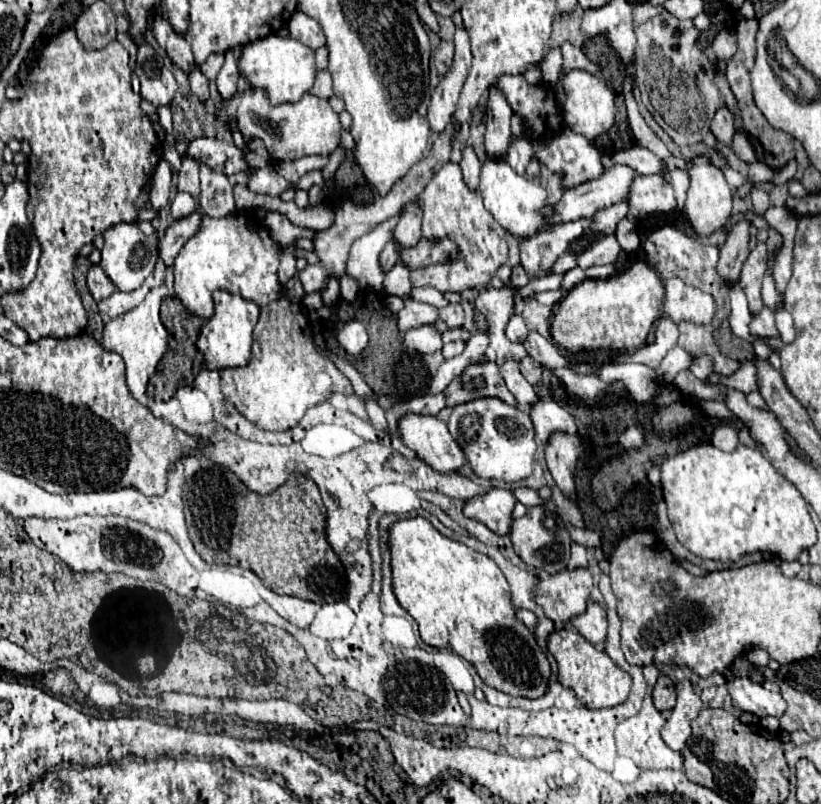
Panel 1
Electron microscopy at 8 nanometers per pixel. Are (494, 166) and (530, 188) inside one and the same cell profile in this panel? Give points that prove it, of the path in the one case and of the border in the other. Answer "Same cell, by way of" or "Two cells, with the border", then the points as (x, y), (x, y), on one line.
Same cell, by way of (494, 178)

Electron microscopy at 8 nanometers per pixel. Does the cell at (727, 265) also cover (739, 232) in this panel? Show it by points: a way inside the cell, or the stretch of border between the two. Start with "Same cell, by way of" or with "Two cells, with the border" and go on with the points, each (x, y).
Same cell, by way of (733, 249)

